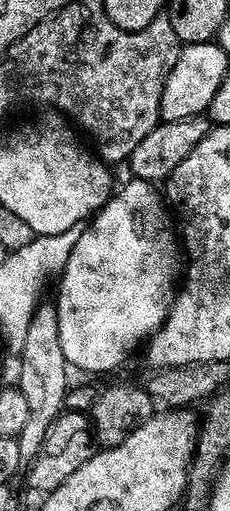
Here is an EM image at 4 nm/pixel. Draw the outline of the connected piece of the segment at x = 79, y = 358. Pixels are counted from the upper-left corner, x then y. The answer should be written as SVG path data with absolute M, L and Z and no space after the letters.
M129 179L81 229L79 243L75 243L65 268L59 274L61 286L57 289L55 304L59 347L63 347L66 362L74 370L105 373L115 368L141 340L142 344L152 337L173 306L173 284L179 281L177 264L180 261L182 264L183 249L179 244L179 233L158 186L140 179Z

